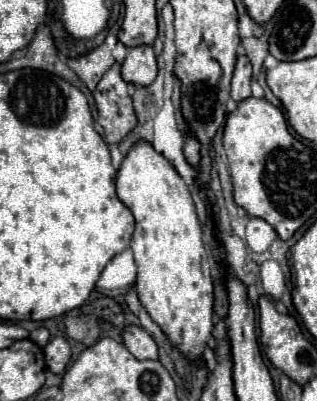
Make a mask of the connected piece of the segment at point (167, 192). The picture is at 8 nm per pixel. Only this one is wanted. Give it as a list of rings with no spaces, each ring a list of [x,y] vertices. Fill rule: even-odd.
[[[136,142],[118,170],[116,194],[136,218],[130,248],[138,266],[136,290],[142,306],[182,354],[200,358],[214,328],[214,286],[210,258],[202,242],[202,224],[188,186],[174,166],[152,150],[150,142]]]

